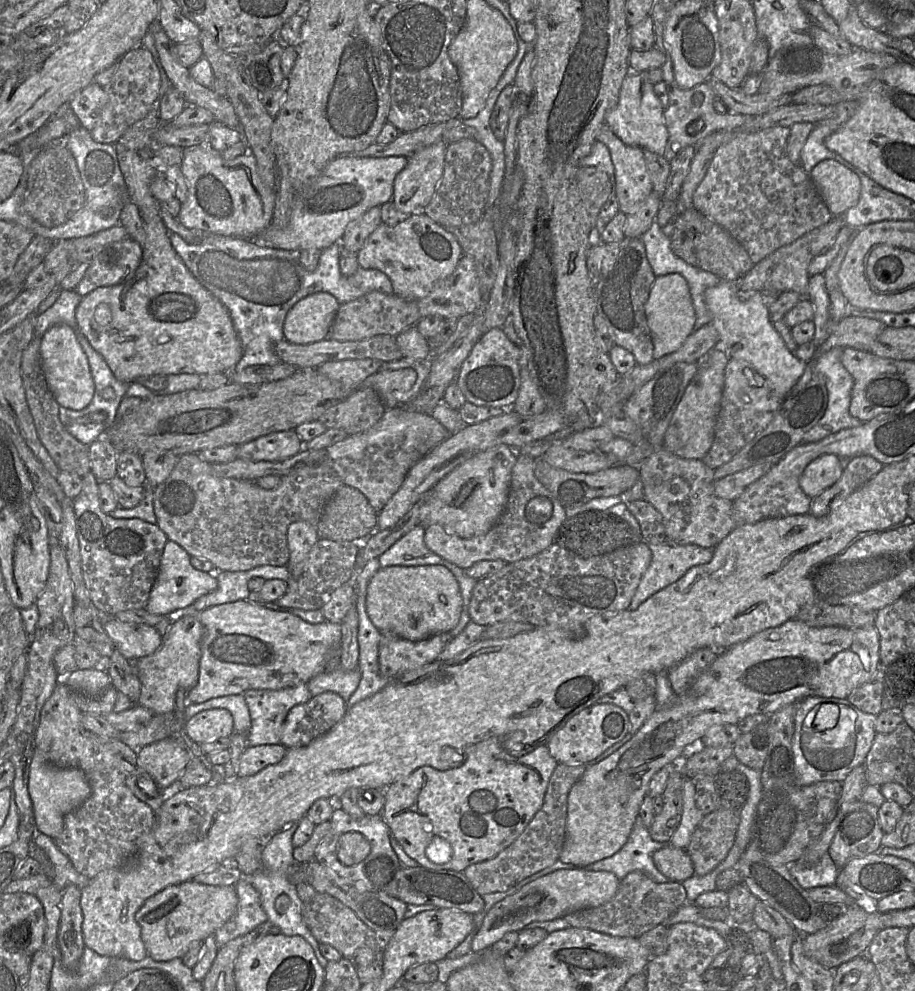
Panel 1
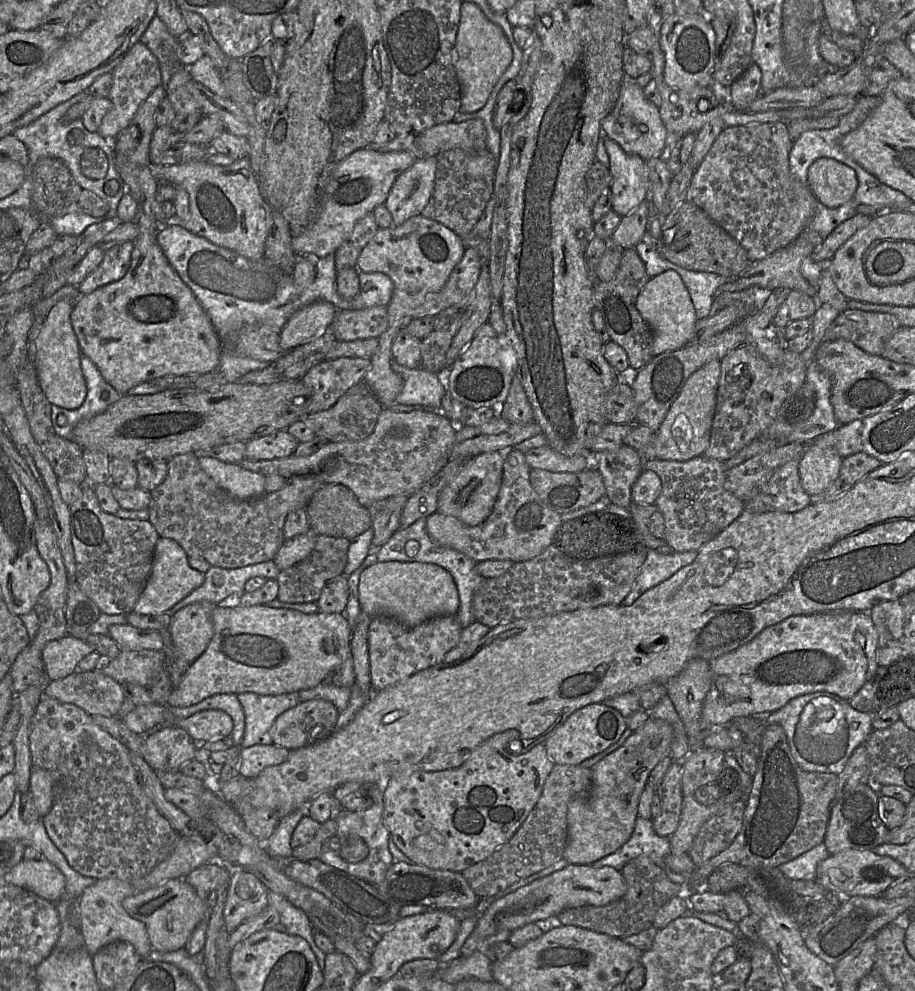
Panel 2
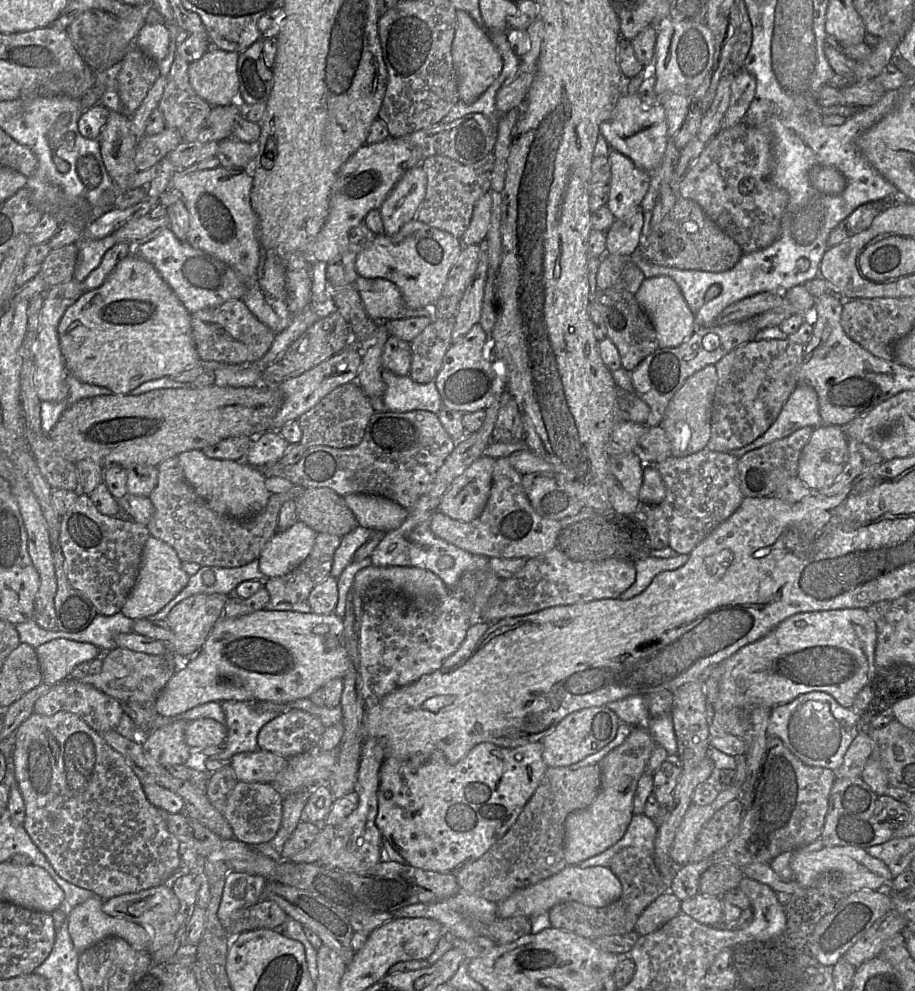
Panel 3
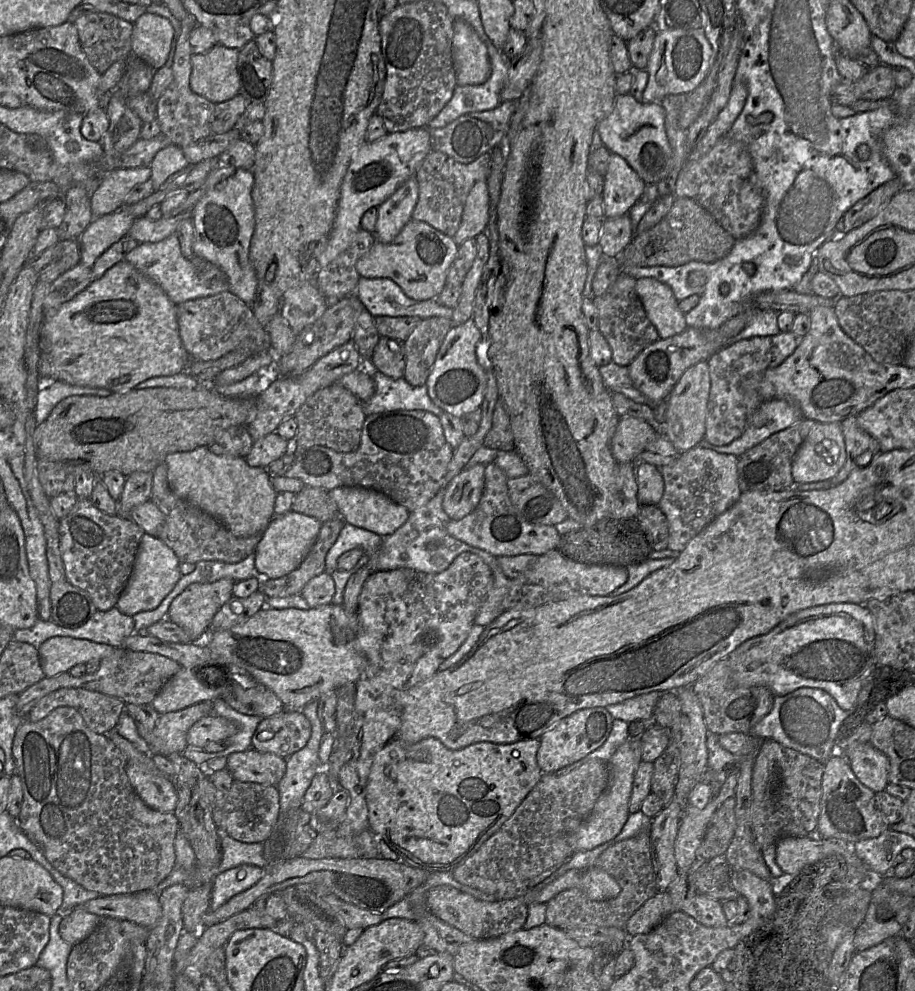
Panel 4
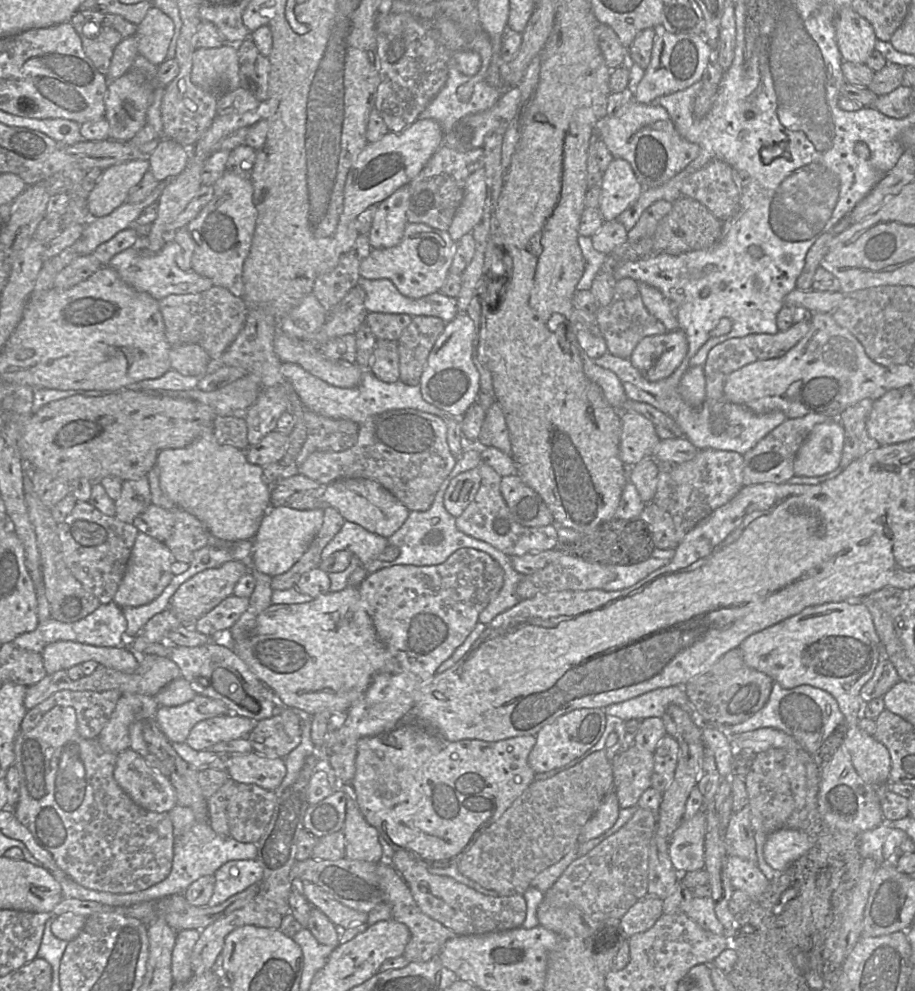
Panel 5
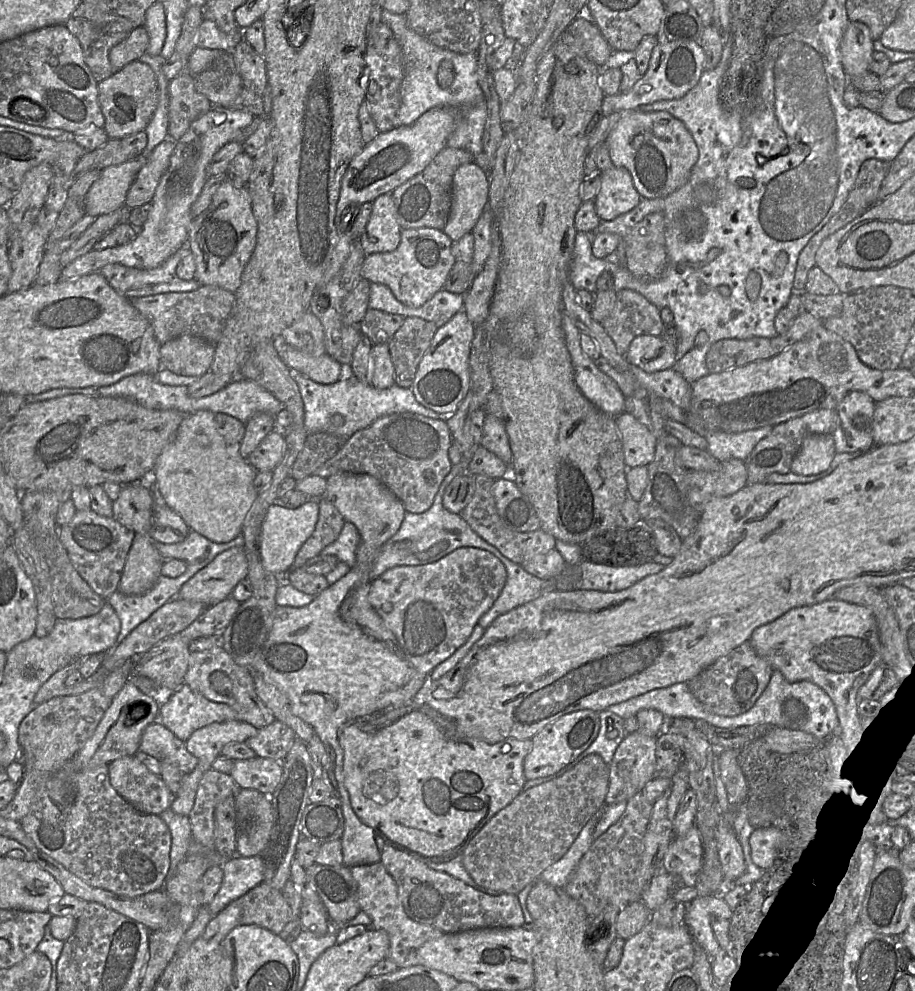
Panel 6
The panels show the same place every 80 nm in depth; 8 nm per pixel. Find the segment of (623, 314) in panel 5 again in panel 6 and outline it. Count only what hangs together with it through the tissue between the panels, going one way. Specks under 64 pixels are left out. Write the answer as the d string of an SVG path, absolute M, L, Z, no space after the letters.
M630 289L616 292L614 307L601 325L612 339L617 352L624 356L636 336L659 336L666 327L660 317L659 308Z

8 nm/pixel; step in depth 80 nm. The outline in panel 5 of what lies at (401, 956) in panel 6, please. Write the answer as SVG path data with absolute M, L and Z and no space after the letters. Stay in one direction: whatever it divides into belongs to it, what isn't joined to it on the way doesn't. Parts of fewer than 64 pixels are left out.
M380 860L377 862L377 875L379 878L380 889L383 894L382 903L390 905L391 919L405 924L410 931L410 939L406 944L403 956L409 962L426 962L437 957L445 942L454 938L457 934L440 922L421 912L415 903L407 884L399 873L390 865L389 861Z

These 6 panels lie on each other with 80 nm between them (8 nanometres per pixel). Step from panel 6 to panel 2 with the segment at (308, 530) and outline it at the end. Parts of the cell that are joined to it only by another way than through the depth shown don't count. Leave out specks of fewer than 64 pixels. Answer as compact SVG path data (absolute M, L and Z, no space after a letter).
M310 529L308 532L284 540L273 562L282 571L307 558L312 552L318 534Z

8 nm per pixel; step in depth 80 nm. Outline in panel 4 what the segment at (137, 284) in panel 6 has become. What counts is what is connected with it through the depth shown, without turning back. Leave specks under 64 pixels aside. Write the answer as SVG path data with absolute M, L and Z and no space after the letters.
M175 234L159 242L141 243L128 252L124 259L156 282L175 305L229 291L226 273L217 265L195 254L184 257Z

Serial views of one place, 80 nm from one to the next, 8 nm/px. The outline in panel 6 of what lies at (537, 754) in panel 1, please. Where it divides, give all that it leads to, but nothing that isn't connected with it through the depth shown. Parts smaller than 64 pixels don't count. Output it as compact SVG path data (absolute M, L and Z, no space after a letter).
M419 703L403 709L373 713L343 725L338 731L338 740L344 752L344 784L352 808L357 817L375 833L379 833L386 843L409 851L426 864L446 862L461 854L472 837L501 809L506 807L522 791L527 779L523 771L523 762L532 748L532 739L507 738L496 743L460 735L453 722L429 706Z

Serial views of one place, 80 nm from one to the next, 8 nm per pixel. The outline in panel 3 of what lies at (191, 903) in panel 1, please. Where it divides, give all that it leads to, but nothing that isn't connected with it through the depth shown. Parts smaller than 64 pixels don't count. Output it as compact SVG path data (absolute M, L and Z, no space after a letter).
M169 884L127 893L109 898L103 902L102 910L112 916L123 918L146 927L151 933L150 951L153 952L168 944L174 937L174 920L180 902Z

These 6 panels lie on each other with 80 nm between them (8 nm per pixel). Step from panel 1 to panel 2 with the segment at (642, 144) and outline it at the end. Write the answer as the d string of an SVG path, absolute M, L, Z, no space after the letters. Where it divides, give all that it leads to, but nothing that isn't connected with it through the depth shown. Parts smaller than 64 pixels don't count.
M624 80L613 110L601 122L602 134L617 142L626 153L638 155L645 161L665 158L666 128L660 110L645 97L643 88L634 80Z

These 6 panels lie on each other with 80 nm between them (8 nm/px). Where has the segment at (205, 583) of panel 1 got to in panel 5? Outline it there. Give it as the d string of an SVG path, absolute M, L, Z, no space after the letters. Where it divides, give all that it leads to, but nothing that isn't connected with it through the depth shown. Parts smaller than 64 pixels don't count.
M139 531L133 546L124 577L114 596L114 602L121 608L149 604L169 585L174 575L171 565L174 556L165 542Z

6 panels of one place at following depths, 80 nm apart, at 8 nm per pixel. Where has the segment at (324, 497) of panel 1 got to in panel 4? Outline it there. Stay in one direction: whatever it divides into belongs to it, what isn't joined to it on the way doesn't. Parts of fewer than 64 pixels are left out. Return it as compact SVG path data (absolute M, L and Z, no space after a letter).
M162 463L152 472L153 484L150 501L162 511L165 517L157 537L174 551L181 563L221 561L234 564L255 552L263 537L263 532L249 537L235 536L217 519L175 495L169 486L167 471L167 465Z

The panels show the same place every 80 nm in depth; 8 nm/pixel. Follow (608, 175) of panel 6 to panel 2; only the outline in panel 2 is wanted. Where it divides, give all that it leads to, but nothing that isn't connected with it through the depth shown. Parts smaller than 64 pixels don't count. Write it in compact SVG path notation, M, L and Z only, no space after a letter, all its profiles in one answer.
M602 136L610 161L612 210L623 217L650 196L649 171L640 156L626 153L617 142Z

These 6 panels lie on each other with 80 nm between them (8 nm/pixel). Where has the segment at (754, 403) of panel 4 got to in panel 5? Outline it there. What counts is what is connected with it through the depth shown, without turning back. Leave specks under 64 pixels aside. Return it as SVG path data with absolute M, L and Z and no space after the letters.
M798 322L792 324L786 331L779 330L775 334L749 334L744 337L731 338L717 344L709 351L704 365L706 380L705 404L710 412L711 427L714 433L720 434L727 429L727 422L723 417L723 406L729 401L726 400L723 389L728 375L753 362L783 356L806 335L809 329L810 322Z

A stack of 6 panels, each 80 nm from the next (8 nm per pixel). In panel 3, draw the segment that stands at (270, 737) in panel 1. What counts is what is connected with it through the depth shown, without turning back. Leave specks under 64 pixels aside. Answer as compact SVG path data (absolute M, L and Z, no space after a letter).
M222 701L221 708L225 715L227 727L226 748L221 753L206 756L203 750L192 749L195 762L206 763L208 760L231 759L241 752L252 752L258 749L257 736L261 728L276 718L288 707L270 701Z

